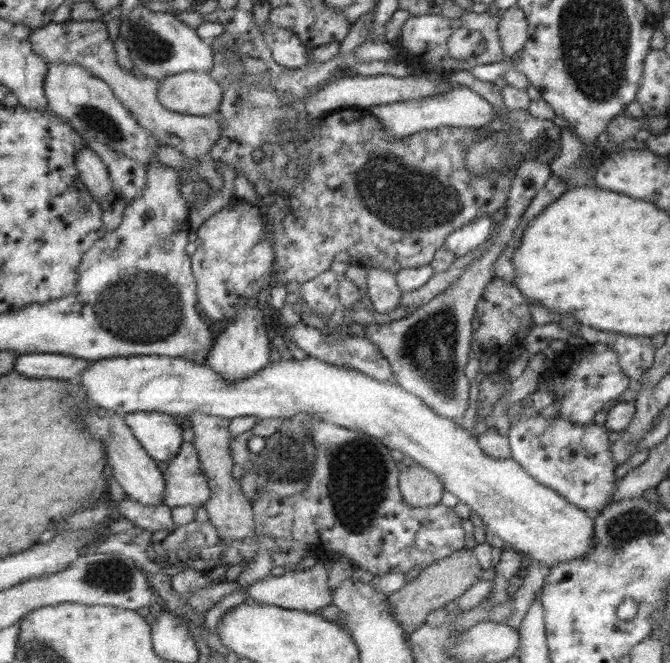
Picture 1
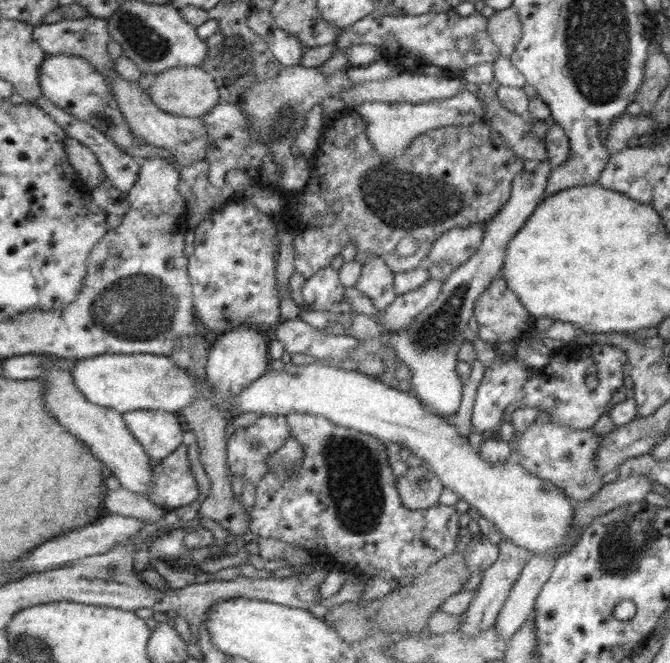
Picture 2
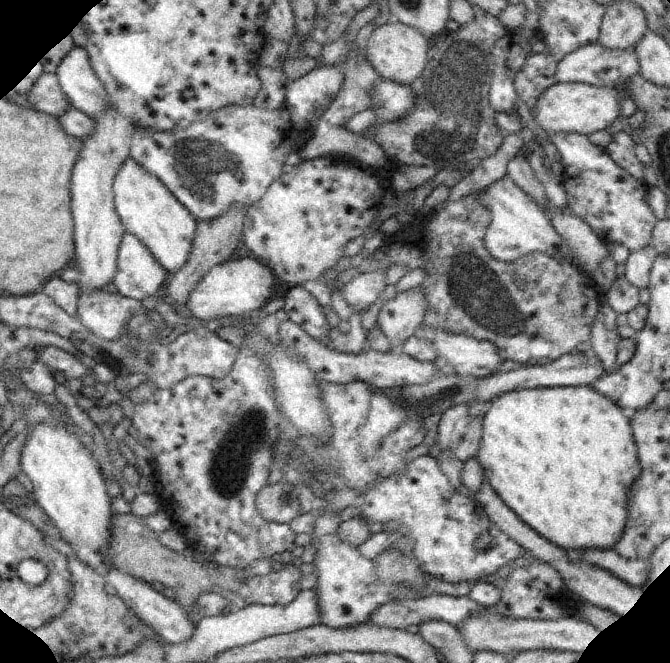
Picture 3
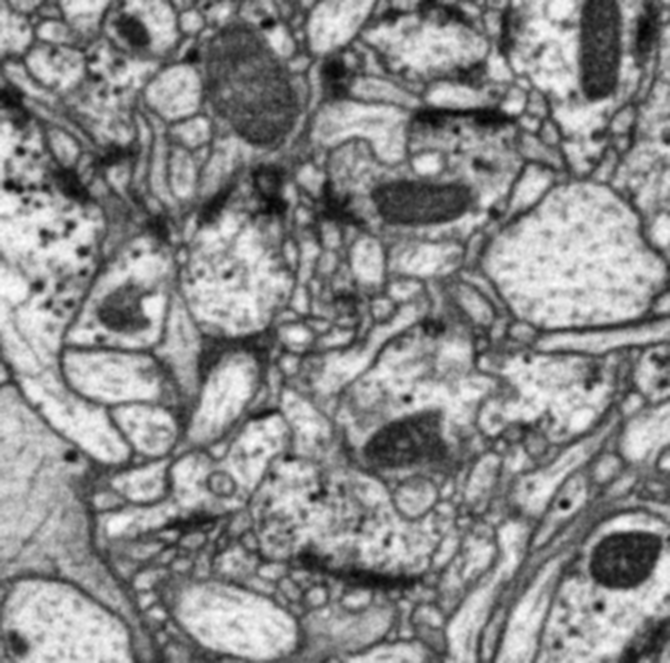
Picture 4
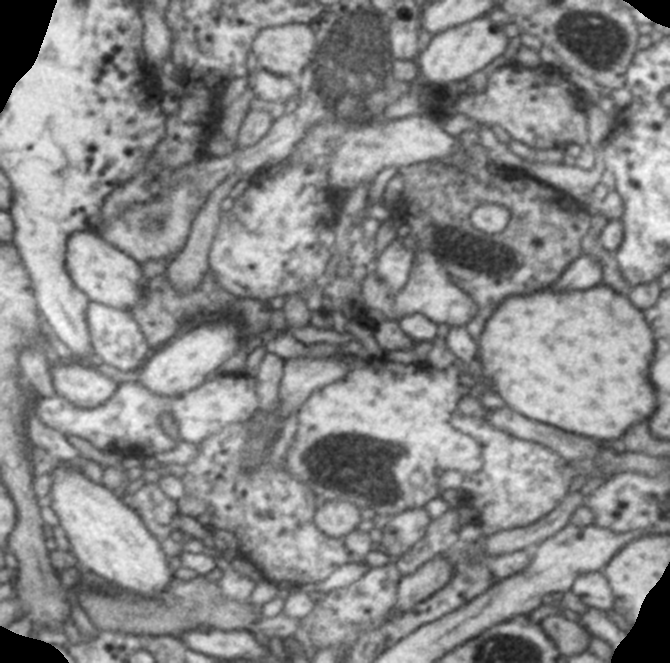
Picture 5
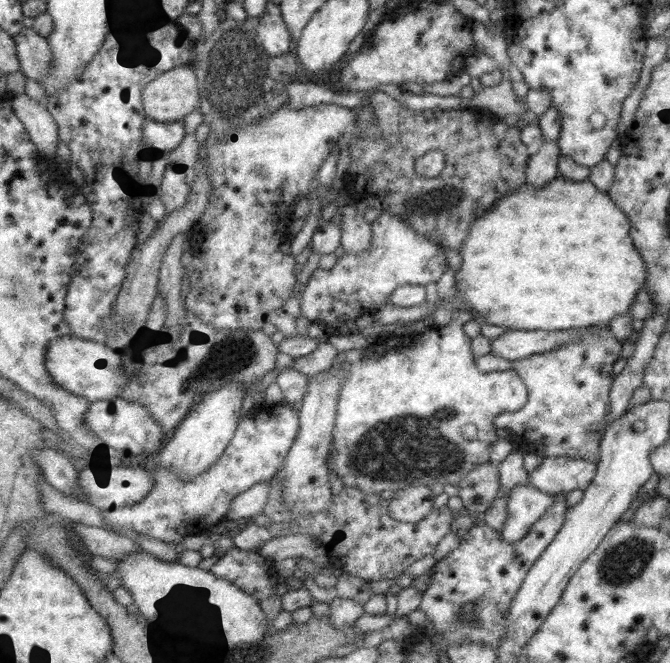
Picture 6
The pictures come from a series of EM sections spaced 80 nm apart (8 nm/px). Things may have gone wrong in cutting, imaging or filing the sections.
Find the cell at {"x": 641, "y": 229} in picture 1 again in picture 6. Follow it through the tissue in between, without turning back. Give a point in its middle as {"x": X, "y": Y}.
{"x": 559, "y": 257}

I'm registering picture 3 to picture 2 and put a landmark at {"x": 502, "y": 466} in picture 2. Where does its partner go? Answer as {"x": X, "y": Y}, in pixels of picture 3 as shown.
{"x": 356, "y": 545}

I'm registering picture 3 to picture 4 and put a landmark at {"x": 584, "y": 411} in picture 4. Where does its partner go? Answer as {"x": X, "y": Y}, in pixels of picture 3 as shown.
{"x": 453, "y": 565}

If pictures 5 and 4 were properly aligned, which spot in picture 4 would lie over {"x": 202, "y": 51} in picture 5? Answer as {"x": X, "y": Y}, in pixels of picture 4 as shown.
{"x": 99, "y": 130}

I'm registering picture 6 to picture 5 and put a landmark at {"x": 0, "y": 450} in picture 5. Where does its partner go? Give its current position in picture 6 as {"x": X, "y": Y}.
{"x": 78, "y": 577}

